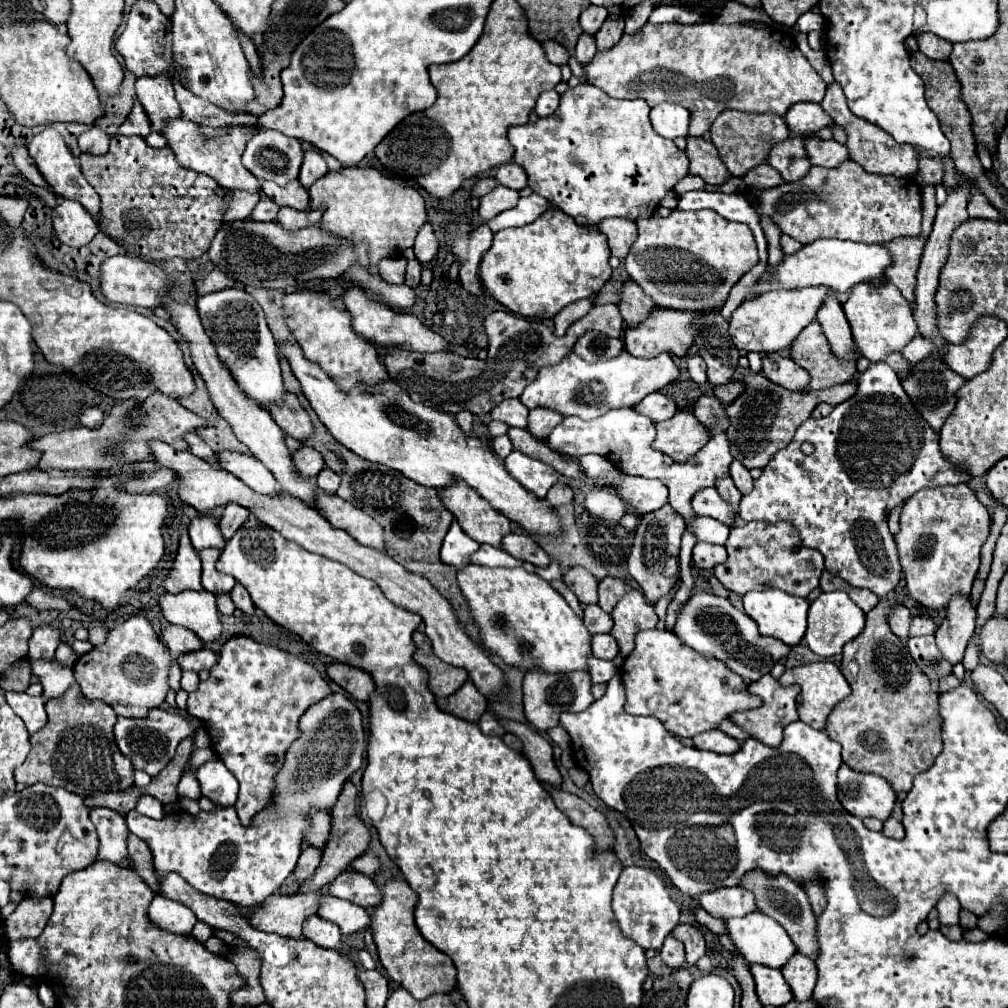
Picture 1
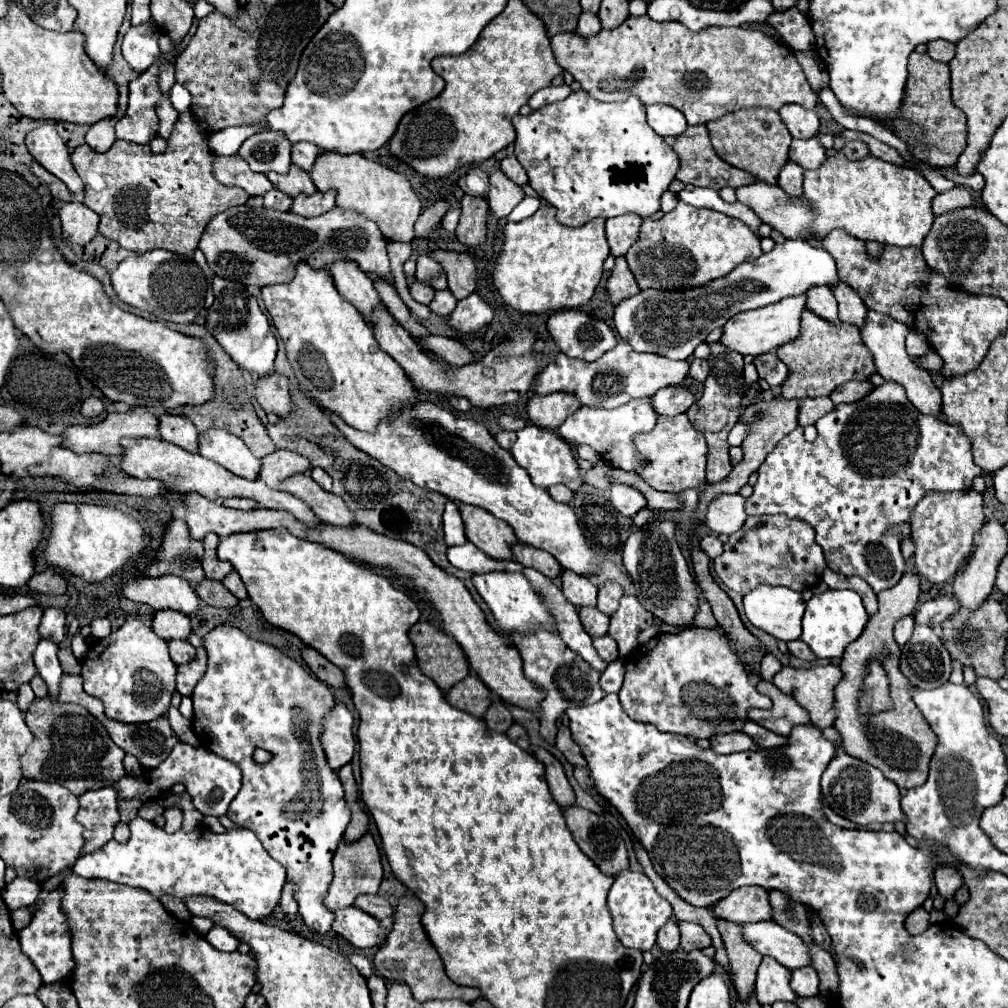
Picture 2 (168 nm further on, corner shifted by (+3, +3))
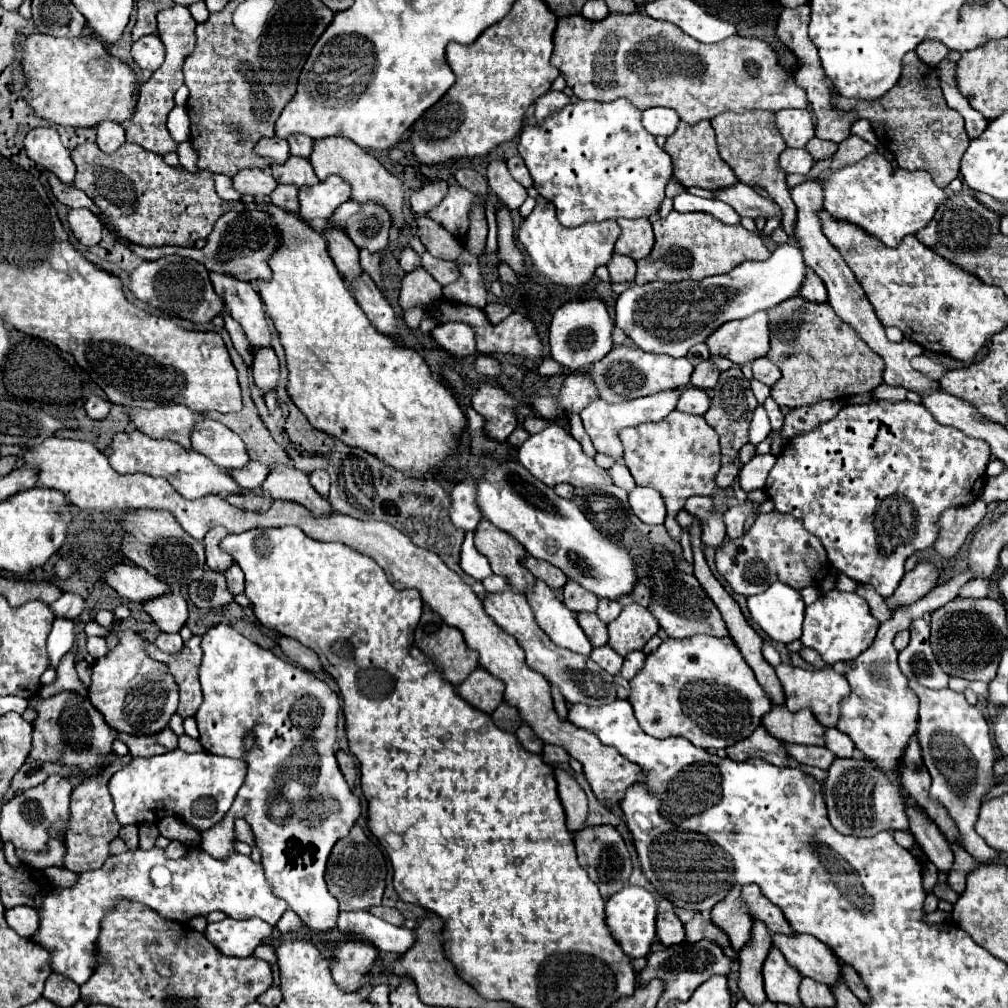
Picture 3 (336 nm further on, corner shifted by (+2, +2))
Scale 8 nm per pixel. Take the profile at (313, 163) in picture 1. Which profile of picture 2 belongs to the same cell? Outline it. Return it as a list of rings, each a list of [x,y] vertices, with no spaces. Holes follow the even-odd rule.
[[[296,143],[292,147],[292,163],[304,171],[310,171],[320,155],[320,149],[312,143]]]

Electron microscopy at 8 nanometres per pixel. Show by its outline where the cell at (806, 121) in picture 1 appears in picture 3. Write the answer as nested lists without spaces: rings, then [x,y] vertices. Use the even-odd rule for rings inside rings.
[[[781,110],[775,118],[777,130],[791,148],[803,148],[815,136],[815,124],[809,110]]]

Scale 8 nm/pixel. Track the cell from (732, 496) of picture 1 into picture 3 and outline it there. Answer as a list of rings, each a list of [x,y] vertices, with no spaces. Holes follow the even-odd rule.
[[[733,368],[733,370],[727,370],[727,372],[721,372],[721,378],[719,378],[719,384],[715,386],[713,390],[713,406],[707,410],[705,414],[705,420],[709,422],[709,426],[713,426],[713,430],[719,434],[721,438],[721,454],[723,454],[723,460],[721,460],[721,470],[717,474],[717,486],[719,488],[727,488],[735,482],[739,470],[741,470],[741,462],[739,462],[739,450],[741,446],[745,446],[749,442],[749,424],[751,424],[751,418],[753,418],[753,412],[755,408],[759,406],[753,392],[751,392],[751,386],[749,386],[749,380],[743,376],[743,372],[739,368]]]

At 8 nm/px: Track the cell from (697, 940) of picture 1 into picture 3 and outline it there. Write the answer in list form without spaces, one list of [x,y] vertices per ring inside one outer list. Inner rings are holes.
[[[699,912],[685,924],[685,932],[687,932],[687,942],[697,942],[701,938],[709,938],[713,942],[719,942],[719,946],[729,946],[729,936],[717,928],[711,920],[705,920]]]

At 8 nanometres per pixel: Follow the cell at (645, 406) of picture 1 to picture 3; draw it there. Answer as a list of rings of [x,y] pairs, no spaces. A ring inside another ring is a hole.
[[[693,386],[685,388],[677,402],[677,410],[689,412],[689,414],[705,414],[709,406],[711,406],[711,398],[707,396],[707,392],[693,388]]]

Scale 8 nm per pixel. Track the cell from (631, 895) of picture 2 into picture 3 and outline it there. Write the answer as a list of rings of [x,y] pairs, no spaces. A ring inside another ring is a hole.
[[[625,886],[605,902],[605,924],[629,958],[643,958],[649,954],[651,942],[655,938],[655,916],[657,902],[653,894],[639,886]]]

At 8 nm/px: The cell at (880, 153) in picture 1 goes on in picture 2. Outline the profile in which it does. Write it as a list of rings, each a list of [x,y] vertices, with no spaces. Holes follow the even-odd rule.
[[[836,135],[836,149],[842,149],[842,153],[850,159],[850,161],[860,161],[864,157],[870,155],[870,147],[864,141],[850,141],[844,145],[844,141]]]

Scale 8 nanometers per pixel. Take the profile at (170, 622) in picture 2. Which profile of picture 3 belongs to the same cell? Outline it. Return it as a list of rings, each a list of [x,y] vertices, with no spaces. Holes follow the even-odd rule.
[[[163,594],[143,602],[145,612],[155,620],[161,632],[179,632],[187,622],[187,602],[181,594]]]

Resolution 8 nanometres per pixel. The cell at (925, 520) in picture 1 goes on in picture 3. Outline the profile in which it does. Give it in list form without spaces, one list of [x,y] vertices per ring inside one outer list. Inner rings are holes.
[[[975,500],[969,506],[945,510],[945,514],[941,514],[939,518],[941,532],[935,542],[937,554],[945,558],[953,558],[967,540],[967,536],[973,532],[973,528],[983,520],[985,512],[987,506],[981,500]]]

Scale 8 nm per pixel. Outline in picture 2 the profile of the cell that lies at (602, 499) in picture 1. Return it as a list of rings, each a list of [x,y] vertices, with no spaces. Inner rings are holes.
[[[612,485],[608,501],[624,517],[632,517],[634,513],[646,507],[646,499],[642,497],[642,493],[628,485]]]

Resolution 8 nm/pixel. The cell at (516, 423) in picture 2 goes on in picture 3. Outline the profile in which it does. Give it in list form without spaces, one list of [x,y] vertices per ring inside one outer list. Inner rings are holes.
[[[533,416],[533,418],[525,418],[523,420],[523,428],[529,432],[529,434],[537,434],[537,432],[541,432],[541,430],[545,430],[547,428],[547,420],[543,420],[543,418],[539,418],[539,416]]]

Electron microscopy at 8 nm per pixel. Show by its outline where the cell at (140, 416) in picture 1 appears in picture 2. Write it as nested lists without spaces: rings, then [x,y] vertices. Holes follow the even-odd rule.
[[[132,407],[126,413],[110,413],[106,415],[104,421],[94,423],[94,425],[70,425],[66,427],[66,431],[62,433],[62,445],[68,447],[74,453],[102,453],[102,455],[122,455],[124,449],[120,445],[120,439],[126,435],[134,435],[134,437],[152,437],[152,439],[160,439],[158,433],[160,421],[154,413],[150,413],[146,407]]]

